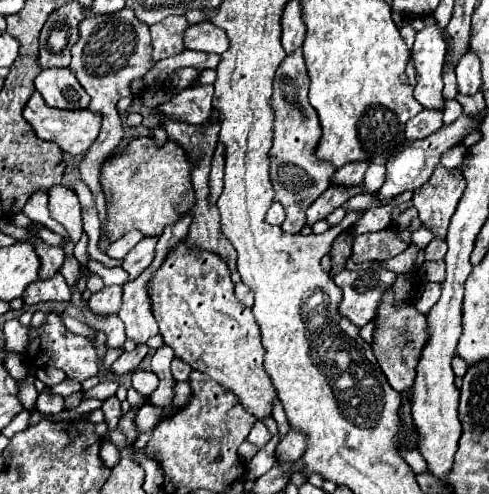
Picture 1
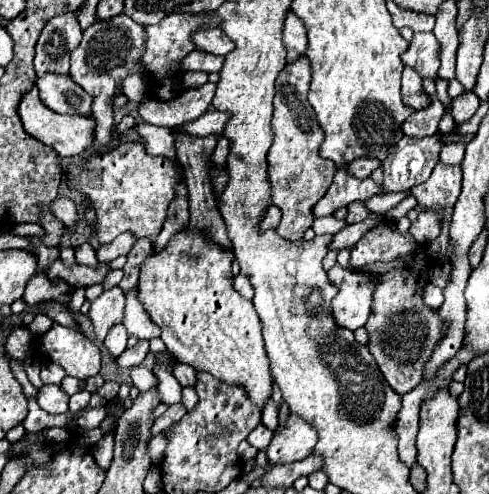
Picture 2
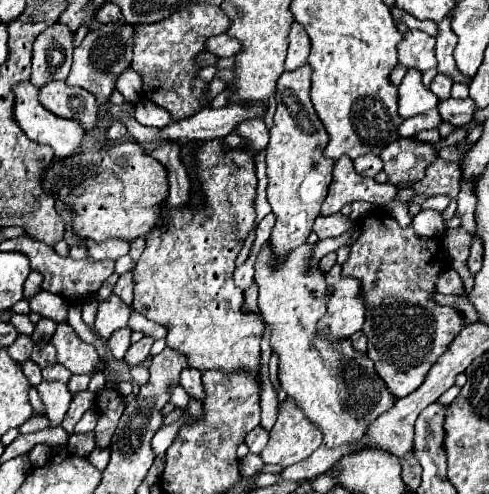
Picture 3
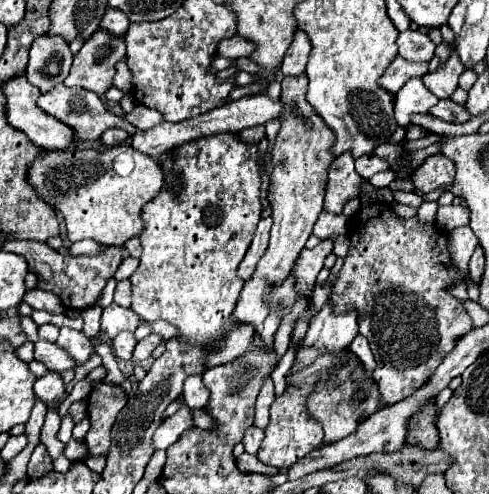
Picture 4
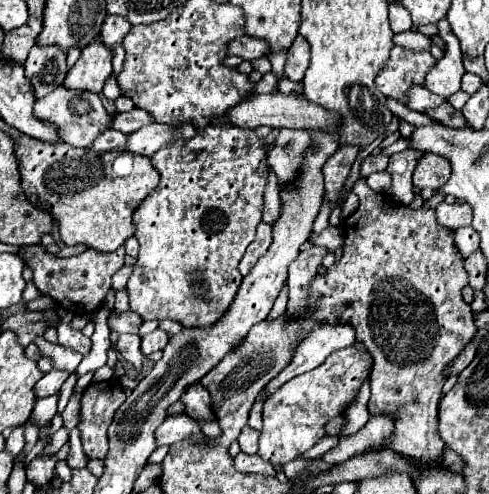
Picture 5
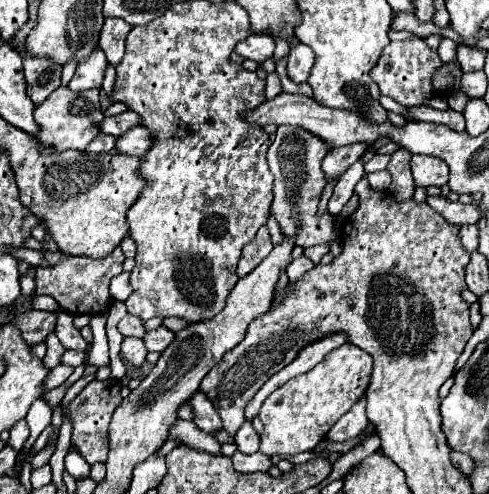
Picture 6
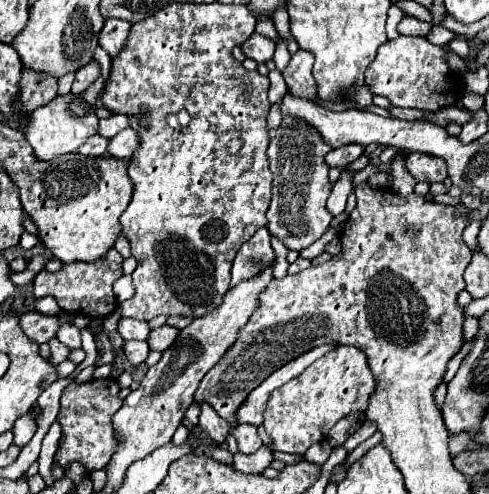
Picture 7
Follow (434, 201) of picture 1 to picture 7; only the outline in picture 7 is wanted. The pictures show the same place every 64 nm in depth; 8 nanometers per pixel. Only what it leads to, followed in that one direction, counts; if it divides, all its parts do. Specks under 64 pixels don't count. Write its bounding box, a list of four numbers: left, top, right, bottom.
[406,154,448,182]

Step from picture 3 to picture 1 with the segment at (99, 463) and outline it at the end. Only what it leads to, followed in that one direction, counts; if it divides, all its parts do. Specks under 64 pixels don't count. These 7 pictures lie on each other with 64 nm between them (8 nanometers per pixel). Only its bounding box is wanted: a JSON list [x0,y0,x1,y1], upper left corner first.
[101,396,122,468]

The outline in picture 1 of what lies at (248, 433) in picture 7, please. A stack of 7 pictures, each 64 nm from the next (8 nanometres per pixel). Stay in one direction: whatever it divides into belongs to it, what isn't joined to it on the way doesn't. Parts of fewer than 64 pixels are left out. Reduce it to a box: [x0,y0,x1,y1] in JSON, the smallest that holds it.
[246,422,272,448]

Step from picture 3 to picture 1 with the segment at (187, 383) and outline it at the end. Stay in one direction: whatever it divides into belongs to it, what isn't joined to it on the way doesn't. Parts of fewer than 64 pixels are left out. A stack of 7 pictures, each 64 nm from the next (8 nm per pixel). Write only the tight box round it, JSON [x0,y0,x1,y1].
[170,358,192,380]

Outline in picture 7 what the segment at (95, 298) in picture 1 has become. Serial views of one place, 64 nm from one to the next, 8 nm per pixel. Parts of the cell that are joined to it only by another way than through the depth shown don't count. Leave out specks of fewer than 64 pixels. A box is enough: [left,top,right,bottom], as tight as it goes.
[118,318,150,340]

